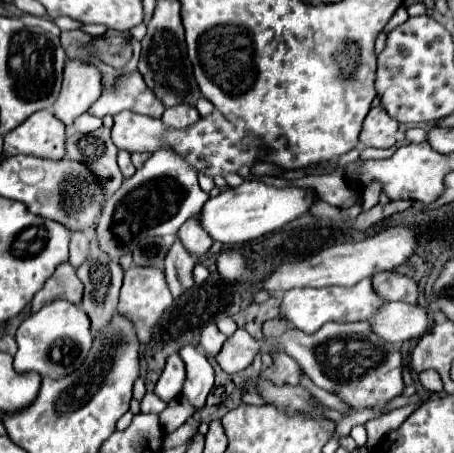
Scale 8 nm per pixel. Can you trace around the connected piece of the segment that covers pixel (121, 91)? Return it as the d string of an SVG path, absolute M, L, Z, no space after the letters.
M137 70L127 76L119 76L115 86L103 88L99 100L95 104L91 104L91 108L87 112L91 116L103 118L107 114L115 116L117 112L123 112L123 110L147 114L153 118L161 118L161 114L165 112L165 106L147 88L147 84L143 82L143 78Z

